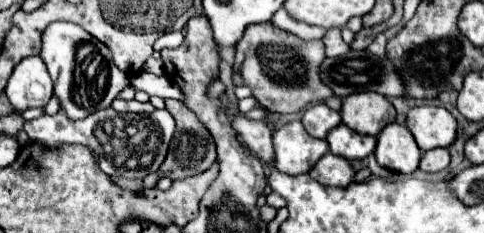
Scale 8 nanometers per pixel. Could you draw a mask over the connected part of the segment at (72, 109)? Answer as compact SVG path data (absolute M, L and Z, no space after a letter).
M56 21L46 27L42 35L42 61L48 67L48 73L54 81L54 95L58 97L60 109L66 113L70 121L84 119L96 111L110 107L116 95L130 85L128 73L120 71L114 61L112 53L106 45L90 37L80 25Z

